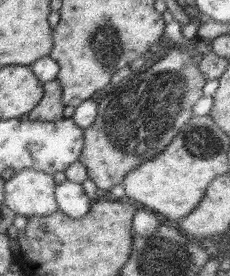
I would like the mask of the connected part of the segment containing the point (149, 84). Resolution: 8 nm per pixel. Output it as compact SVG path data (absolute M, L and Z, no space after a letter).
M175 46L171 50L164 51L162 57L153 59L151 68L147 72L139 72L133 80L129 80L129 86L115 88L115 92L107 92L103 100L98 99L98 114L95 122L84 130L84 147L78 162L87 168L88 178L95 182L96 186L103 190L111 190L127 176L127 172L135 170L139 164L145 164L147 160L153 160L163 152L163 148L175 138L175 134L181 130L185 122L189 122L193 115L193 106L201 98L206 76L192 62L191 53L187 46Z

